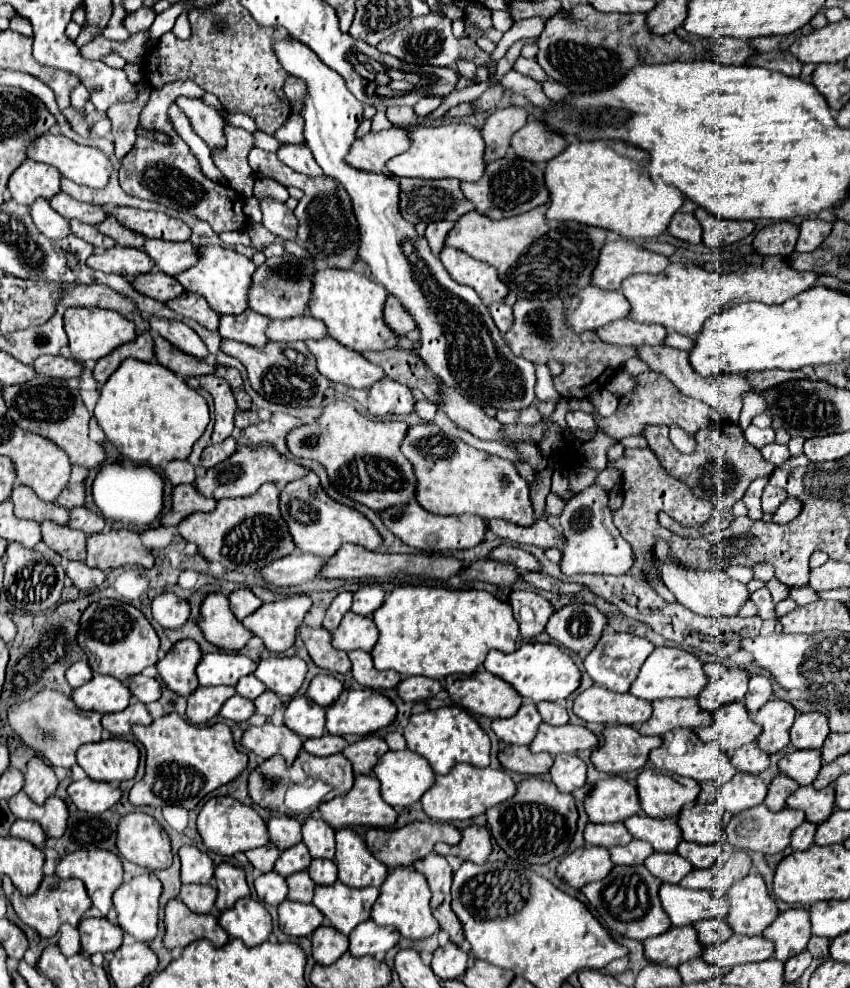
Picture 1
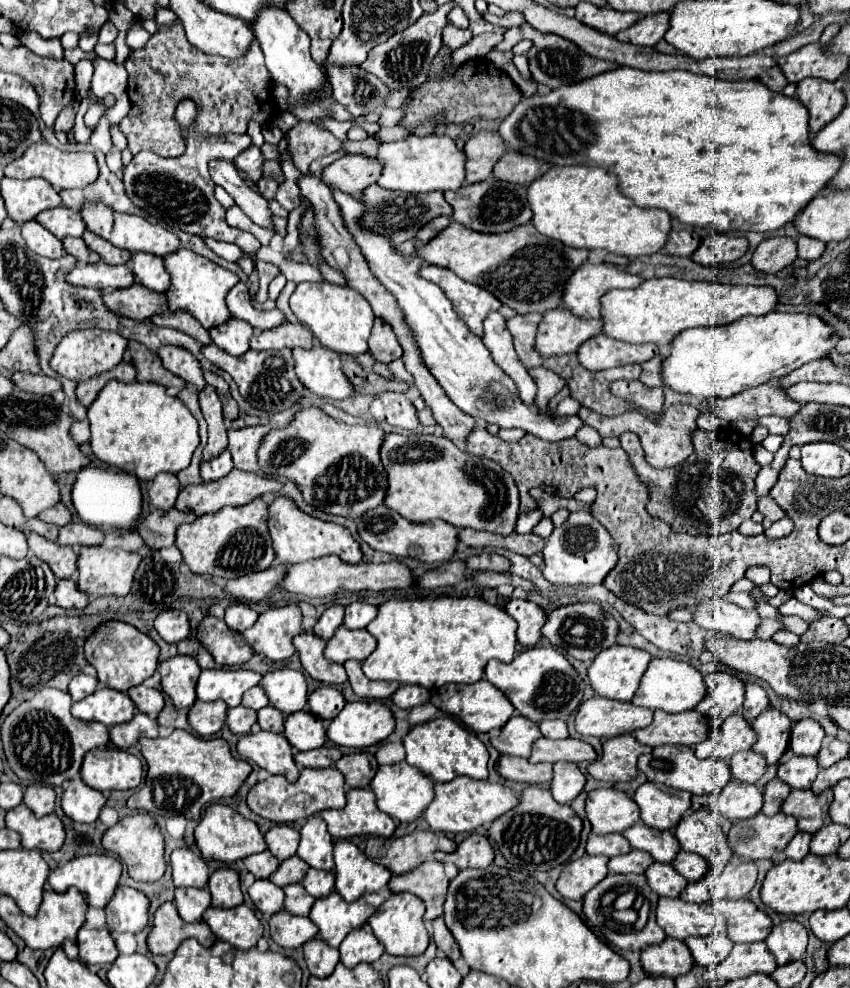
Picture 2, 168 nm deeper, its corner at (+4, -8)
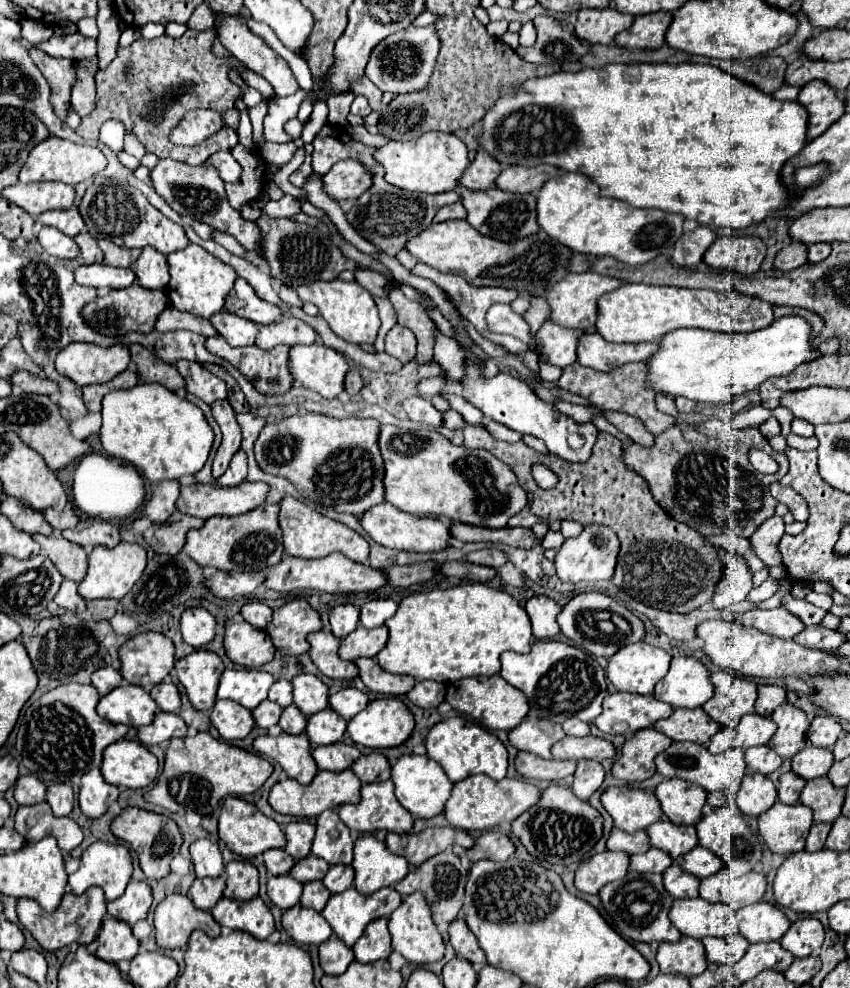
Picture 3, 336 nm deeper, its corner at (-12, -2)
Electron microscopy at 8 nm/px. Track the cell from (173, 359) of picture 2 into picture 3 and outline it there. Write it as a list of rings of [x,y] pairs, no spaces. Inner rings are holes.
[[[176,360],[176,368],[186,378],[188,392],[202,398],[206,404],[226,398],[226,384],[212,372],[204,370],[202,364],[192,362],[192,360]]]

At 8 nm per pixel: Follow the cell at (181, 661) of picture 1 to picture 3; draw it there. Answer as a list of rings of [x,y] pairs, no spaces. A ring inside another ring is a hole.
[[[196,650],[176,660],[176,672],[192,706],[196,710],[210,710],[216,702],[220,674],[224,672],[222,660],[214,652]]]

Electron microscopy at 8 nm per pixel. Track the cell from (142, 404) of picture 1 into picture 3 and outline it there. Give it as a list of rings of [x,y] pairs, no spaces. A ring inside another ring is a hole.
[[[142,382],[142,384],[136,384],[134,388],[112,390],[104,396],[100,442],[110,456],[136,466],[136,470],[142,476],[146,476],[150,482],[160,482],[160,480],[174,480],[184,474],[196,474],[204,466],[204,462],[210,454],[210,448],[214,442],[214,432],[212,432],[210,424],[206,422],[206,416],[202,414],[202,410],[196,404],[192,404],[186,398],[180,398],[166,386]]]

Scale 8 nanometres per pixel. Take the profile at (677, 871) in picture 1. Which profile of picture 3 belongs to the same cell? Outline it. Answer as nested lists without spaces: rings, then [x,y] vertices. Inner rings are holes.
[[[676,862],[664,870],[664,888],[672,898],[696,898],[700,880],[686,870],[682,870]]]

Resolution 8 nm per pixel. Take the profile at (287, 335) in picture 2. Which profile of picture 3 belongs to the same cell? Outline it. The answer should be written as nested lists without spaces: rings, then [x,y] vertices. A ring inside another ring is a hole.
[[[284,316],[278,322],[272,322],[268,326],[260,326],[256,346],[270,350],[278,344],[288,344],[288,346],[314,344],[316,338],[318,338],[318,332],[312,326],[308,326],[306,322],[302,322],[298,318]]]

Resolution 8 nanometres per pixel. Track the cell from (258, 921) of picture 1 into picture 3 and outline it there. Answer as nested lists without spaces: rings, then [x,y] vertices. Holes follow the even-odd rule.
[[[258,896],[248,902],[220,898],[220,902],[212,910],[212,916],[220,926],[250,932],[258,940],[266,940],[274,932],[272,912]]]

